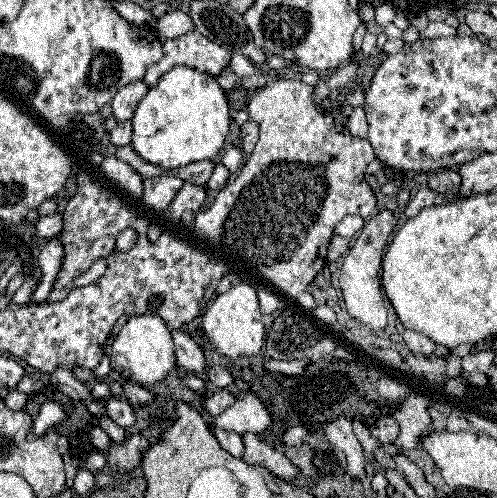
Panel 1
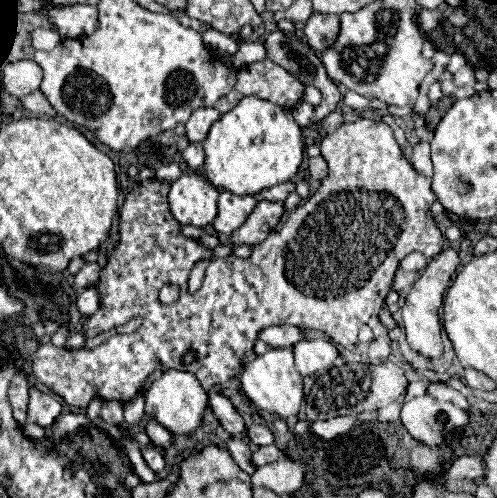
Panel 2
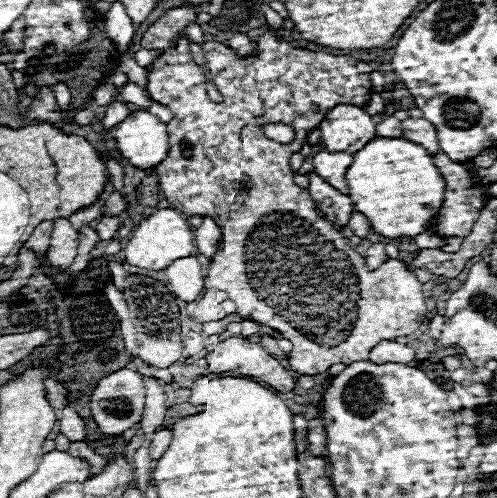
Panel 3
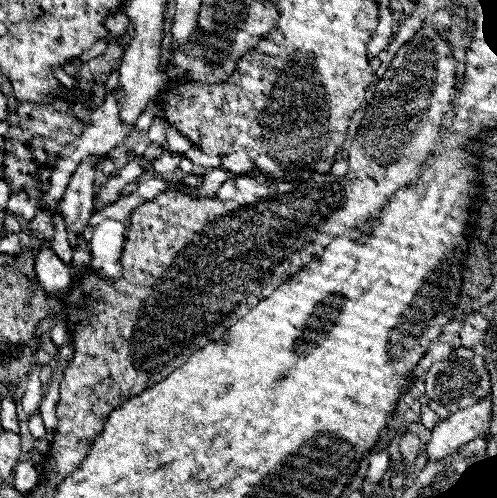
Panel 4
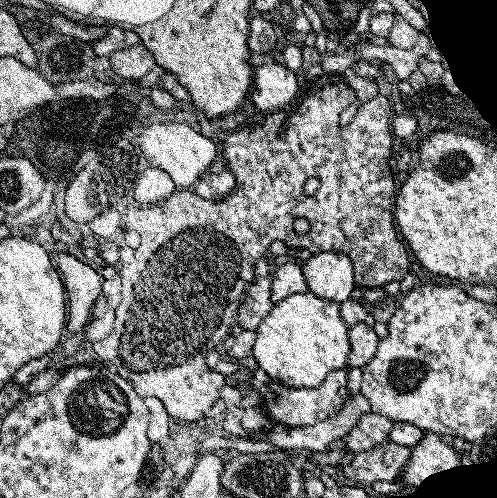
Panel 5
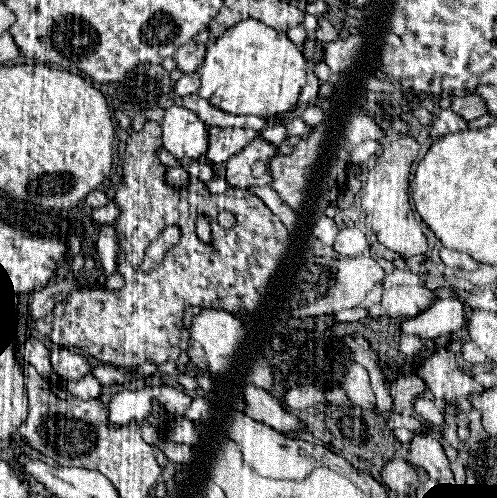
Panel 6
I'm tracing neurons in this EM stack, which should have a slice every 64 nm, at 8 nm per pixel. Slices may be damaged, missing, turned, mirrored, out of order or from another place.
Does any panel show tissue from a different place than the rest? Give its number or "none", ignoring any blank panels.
4

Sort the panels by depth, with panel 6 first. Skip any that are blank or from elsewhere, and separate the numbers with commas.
6, 1, 2, 3, 5

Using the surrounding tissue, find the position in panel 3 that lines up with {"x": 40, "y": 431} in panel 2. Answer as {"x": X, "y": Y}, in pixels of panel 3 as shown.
{"x": 111, "y": 3}

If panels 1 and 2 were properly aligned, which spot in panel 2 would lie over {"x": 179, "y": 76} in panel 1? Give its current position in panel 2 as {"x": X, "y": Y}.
{"x": 253, "y": 103}

